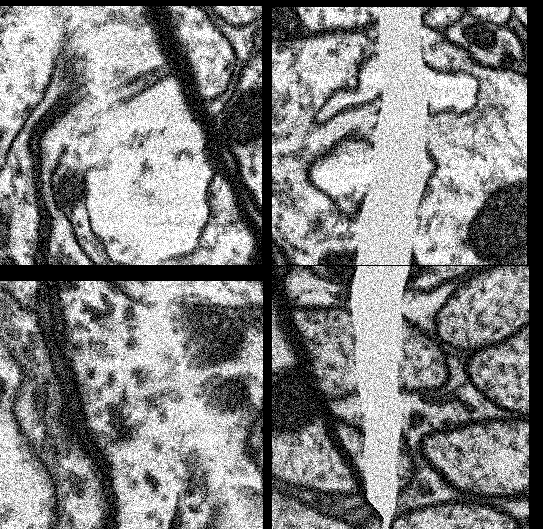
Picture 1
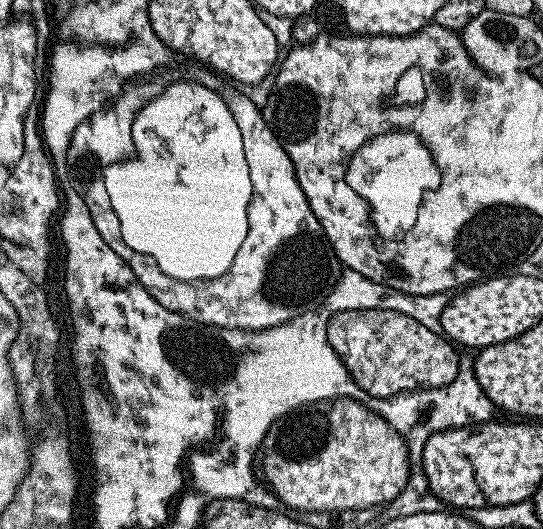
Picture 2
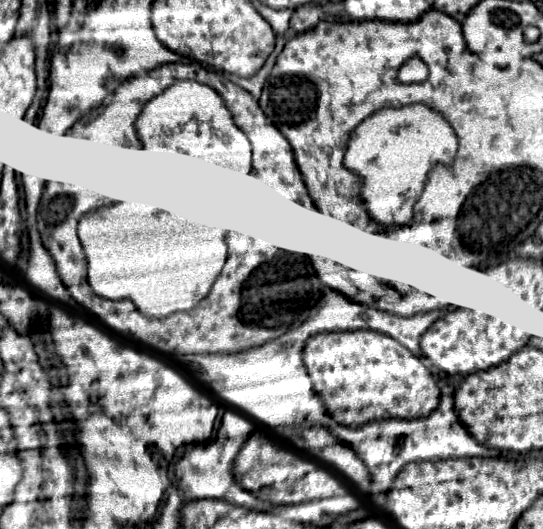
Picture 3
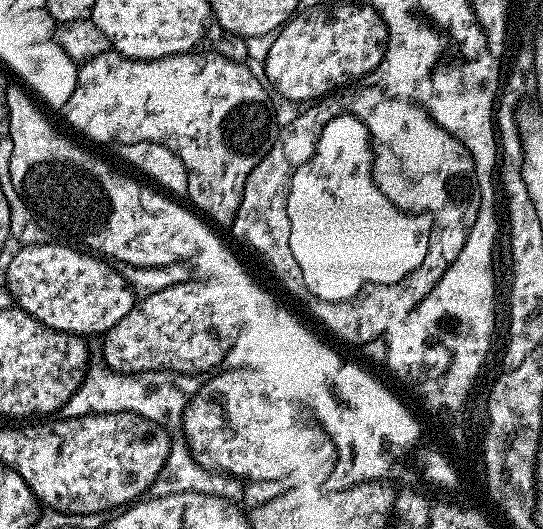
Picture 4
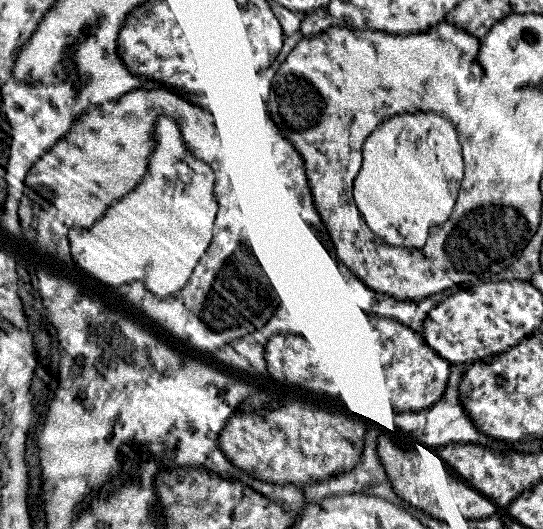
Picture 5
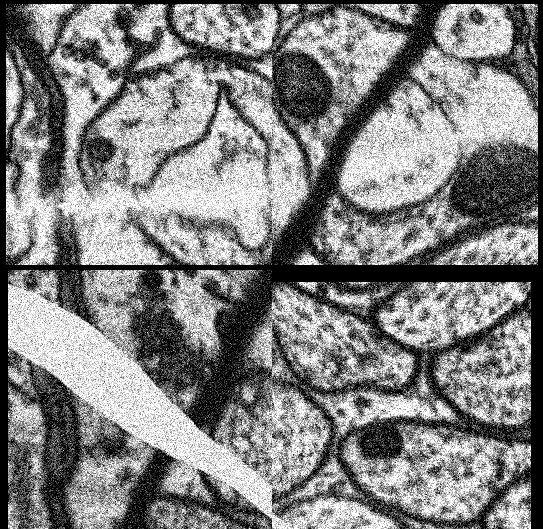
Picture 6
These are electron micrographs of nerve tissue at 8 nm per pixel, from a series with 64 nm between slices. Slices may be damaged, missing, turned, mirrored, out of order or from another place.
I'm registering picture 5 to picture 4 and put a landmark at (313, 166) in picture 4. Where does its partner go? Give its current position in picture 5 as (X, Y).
(194, 163)

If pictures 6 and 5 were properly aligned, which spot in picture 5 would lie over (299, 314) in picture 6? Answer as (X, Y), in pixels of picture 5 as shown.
(300, 363)

